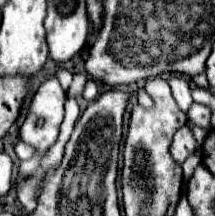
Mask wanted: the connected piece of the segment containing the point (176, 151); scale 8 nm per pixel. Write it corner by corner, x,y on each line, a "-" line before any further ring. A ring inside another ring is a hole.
182,126
176,134
174,134
174,140
172,140
172,146
170,146
170,154
174,156
176,164
182,164
190,154
194,154
198,148
198,142
194,140
192,132

